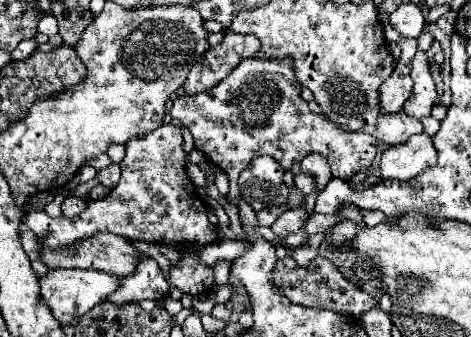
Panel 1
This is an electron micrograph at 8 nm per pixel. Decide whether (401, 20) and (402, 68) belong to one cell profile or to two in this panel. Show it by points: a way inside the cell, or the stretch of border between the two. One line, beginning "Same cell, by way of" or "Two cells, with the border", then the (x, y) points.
Two cells, with the border (388, 22), (394, 27), (394, 30), (398, 32), (400, 36), (416, 39)

